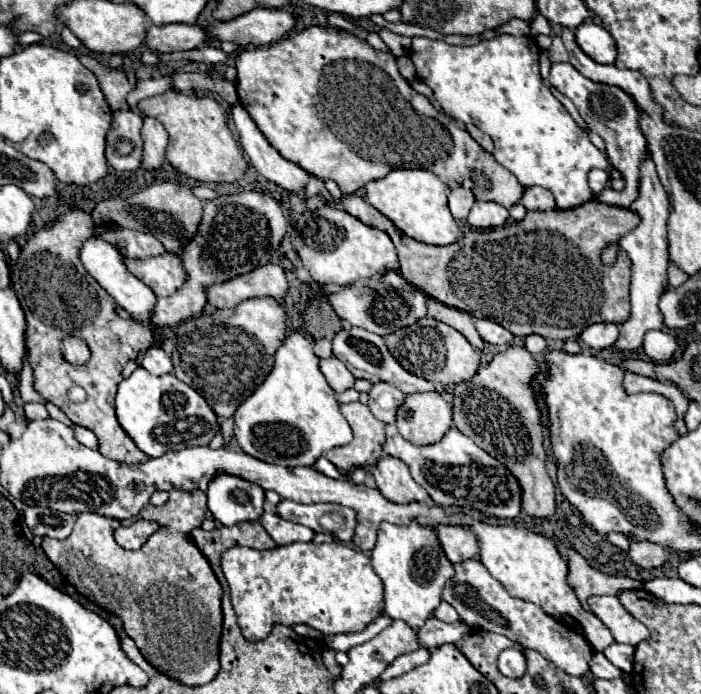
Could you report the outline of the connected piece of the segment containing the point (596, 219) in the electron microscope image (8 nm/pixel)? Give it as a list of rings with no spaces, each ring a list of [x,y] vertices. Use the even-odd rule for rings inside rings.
[[[344,196],[342,200],[334,202],[340,210],[350,212],[352,216],[360,218],[364,224],[384,230],[398,250],[400,274],[416,288],[420,288],[430,298],[434,296],[438,302],[472,312],[472,316],[488,318],[498,322],[514,336],[528,336],[540,334],[552,340],[568,340],[578,338],[580,332],[596,322],[614,322],[622,324],[630,316],[630,258],[628,254],[618,248],[616,262],[606,266],[600,258],[602,250],[610,244],[618,244],[622,236],[632,232],[640,224],[640,216],[628,208],[600,204],[596,198],[582,204],[580,208],[572,210],[548,210],[548,212],[528,212],[526,218],[518,224],[506,224],[502,228],[492,230],[470,230],[458,242],[450,246],[428,246],[420,244],[404,232],[400,232],[384,214],[364,202],[360,196]]]

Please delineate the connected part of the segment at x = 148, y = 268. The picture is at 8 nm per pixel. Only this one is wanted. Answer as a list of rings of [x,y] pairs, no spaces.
[[[164,252],[144,260],[122,256],[122,262],[126,264],[128,272],[150,286],[156,296],[170,296],[186,282],[182,258],[172,252]]]

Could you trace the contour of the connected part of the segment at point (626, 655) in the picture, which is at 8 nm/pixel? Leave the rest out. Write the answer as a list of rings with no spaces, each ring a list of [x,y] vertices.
[[[612,642],[606,650],[604,650],[604,656],[616,664],[616,668],[624,670],[624,672],[632,672],[632,662],[634,662],[634,648],[628,646],[628,644],[618,644],[618,642]]]

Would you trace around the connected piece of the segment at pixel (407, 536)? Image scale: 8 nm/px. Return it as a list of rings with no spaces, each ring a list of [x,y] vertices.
[[[416,522],[406,528],[394,524],[380,524],[378,540],[370,554],[374,572],[384,582],[384,598],[386,606],[382,610],[384,616],[392,620],[404,620],[410,628],[420,628],[426,618],[438,608],[438,600],[442,596],[442,586],[452,578],[452,564],[444,552],[440,552],[440,544],[436,544],[434,528],[424,528]]]

